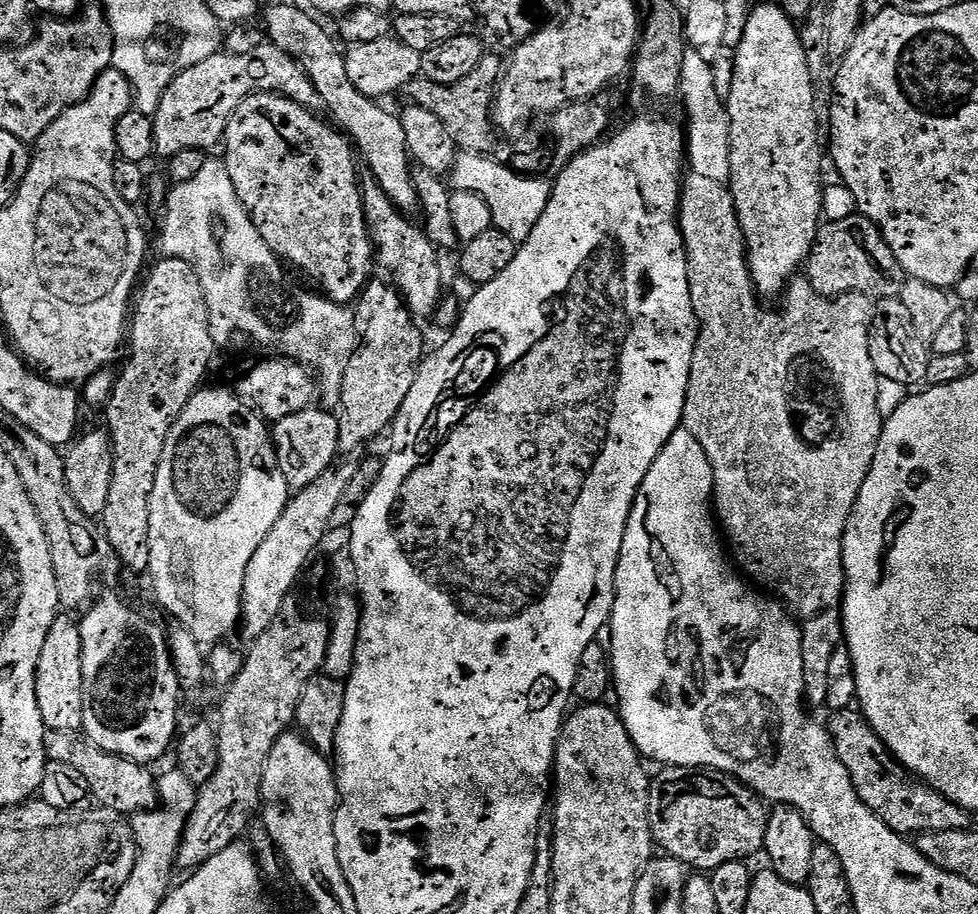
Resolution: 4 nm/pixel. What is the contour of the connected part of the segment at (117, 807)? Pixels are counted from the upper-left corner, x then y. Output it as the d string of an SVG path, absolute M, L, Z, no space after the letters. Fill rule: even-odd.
M49 731L44 738L44 748L48 751L49 761L66 762L66 766L74 766L85 775L97 805L125 814L147 812L157 807L158 776L157 773L152 773L153 769L149 765L139 764L102 750L102 746L94 743L83 731Z

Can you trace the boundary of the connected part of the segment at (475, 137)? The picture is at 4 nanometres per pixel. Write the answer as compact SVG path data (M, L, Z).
M492 54L485 55L482 62L462 82L453 84L435 84L423 78L417 78L406 89L411 103L422 106L422 110L430 110L442 120L446 130L454 138L460 150L465 152L491 153L496 144L497 129L494 127L494 108L496 89L502 79L502 60Z

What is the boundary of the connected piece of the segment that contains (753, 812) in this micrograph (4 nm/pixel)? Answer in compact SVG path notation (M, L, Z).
M686 768L663 769L664 776L668 780L676 780L676 784L664 780L660 785L655 785L654 792L657 797L664 796L669 792L672 801L668 804L665 812L657 811L652 817L652 834L657 845L664 847L667 855L673 856L688 865L689 869L699 870L701 873L711 873L713 868L722 866L731 860L744 860L752 856L756 851L765 847L767 828L769 821L769 809L765 801L752 788L746 787L735 776L727 776L725 772L715 770L696 770L691 774Z

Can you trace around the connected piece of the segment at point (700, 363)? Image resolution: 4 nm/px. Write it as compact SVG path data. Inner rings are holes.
M695 174L689 175L683 181L680 193L680 232L684 235L684 249L688 251L690 298L696 311L698 325L696 353L692 359L682 426L690 434L694 434L702 450L706 450L706 458L716 479L714 512L726 533L727 543L731 547L732 544L736 547L735 563L749 581L767 590L775 599L787 605L797 617L807 618L839 609L846 587L844 535L852 520L852 511L856 508L858 494L872 469L886 419L878 406L878 382L882 378L876 372L874 362L870 358L870 334L872 320L876 317L876 304L873 297L863 296L857 292L847 292L844 296L835 298L820 296L808 279L796 278L783 293L784 309L781 312L767 312L759 304L761 301L758 299L756 285L752 281L748 250L744 242L744 231L740 228L740 218L736 213L736 203L729 185L722 181L702 178Z

